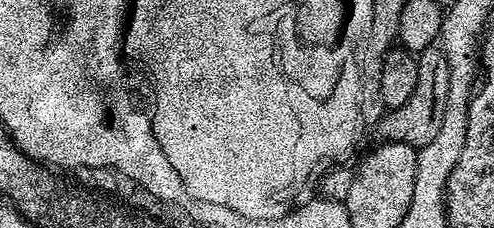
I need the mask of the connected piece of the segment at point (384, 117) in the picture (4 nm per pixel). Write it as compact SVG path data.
M440 44L432 45L416 54L419 67L419 79L415 83L415 92L411 99L403 103L403 107L382 112L377 125L378 138L381 141L394 141L395 143L407 143L418 151L427 143L439 135L439 126L443 119L449 115L449 96L447 91L451 88L451 67L445 57L445 50Z

